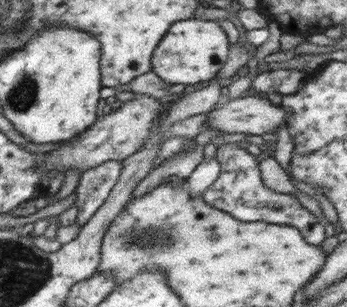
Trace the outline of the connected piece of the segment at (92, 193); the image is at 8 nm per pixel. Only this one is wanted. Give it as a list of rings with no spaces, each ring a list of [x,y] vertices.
[[[106,161],[102,165],[91,167],[84,173],[77,188],[78,209],[75,226],[84,227],[85,223],[94,217],[94,214],[106,203],[108,196],[119,182],[125,163],[123,161]]]

